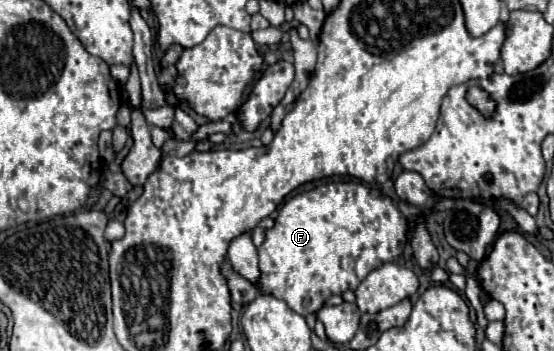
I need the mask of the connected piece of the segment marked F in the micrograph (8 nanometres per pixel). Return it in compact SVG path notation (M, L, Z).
M354 181L326 183L310 191L298 193L294 197L288 197L282 203L278 217L274 219L274 227L264 231L264 243L258 247L260 279L256 285L248 283L248 279L236 273L228 261L222 263L222 275L226 277L232 301L248 305L256 295L264 291L286 301L290 309L306 317L310 313L316 313L330 295L344 293L348 289L354 291L370 271L400 257L406 241L408 241L408 223L398 211L398 207L392 203L392 199L384 195L380 189L372 189L364 183L354 183Z

